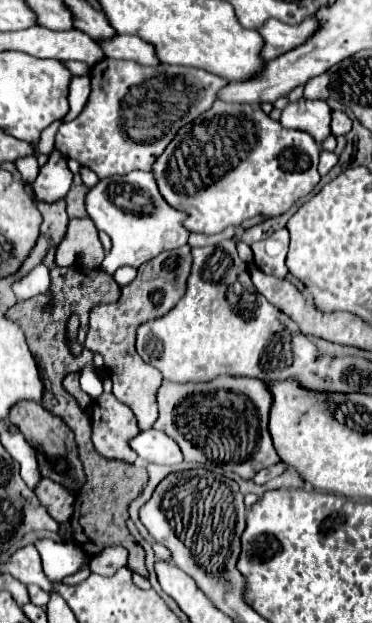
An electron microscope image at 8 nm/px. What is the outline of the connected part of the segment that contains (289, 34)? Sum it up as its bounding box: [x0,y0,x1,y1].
[259,18,321,60]

